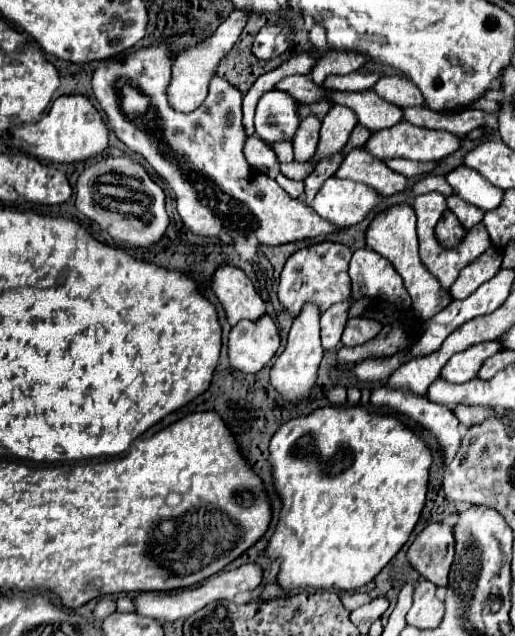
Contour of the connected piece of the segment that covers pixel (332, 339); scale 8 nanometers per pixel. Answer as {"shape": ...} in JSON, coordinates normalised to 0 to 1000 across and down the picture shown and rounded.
{"shape":[[[649,478],[625,494],[621,528],[625,528],[629,550],[645,550],[660,544],[660,528],[664,528],[672,503],[676,503],[676,478]]]}

